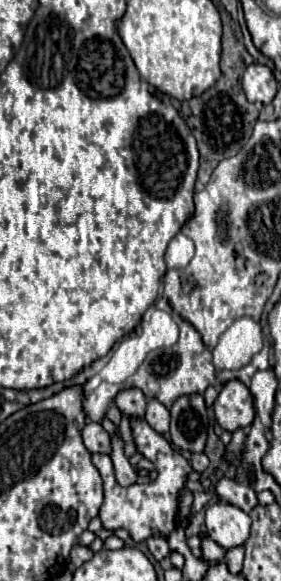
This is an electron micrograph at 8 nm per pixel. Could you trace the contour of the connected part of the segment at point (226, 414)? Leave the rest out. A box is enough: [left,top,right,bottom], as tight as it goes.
[214,381,254,431]

